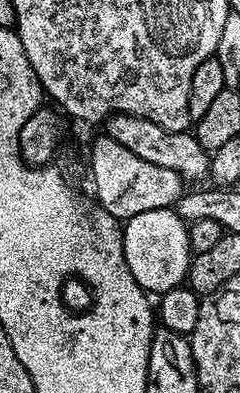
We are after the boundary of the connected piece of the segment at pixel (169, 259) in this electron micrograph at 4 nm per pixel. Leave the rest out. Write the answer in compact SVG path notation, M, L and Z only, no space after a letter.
M171 208L154 210L153 212L137 212L137 216L128 218L122 223L125 264L129 268L133 280L137 280L137 284L144 292L158 296L165 293L166 290L172 290L174 286L182 286L186 283L187 269L191 267L193 257L187 227L188 223L184 222Z

